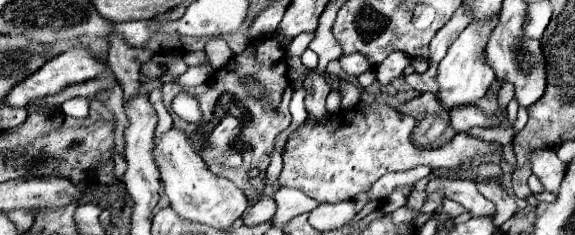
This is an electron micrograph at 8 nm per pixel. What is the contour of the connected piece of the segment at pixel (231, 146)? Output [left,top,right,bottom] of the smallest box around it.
[162,38,294,198]

